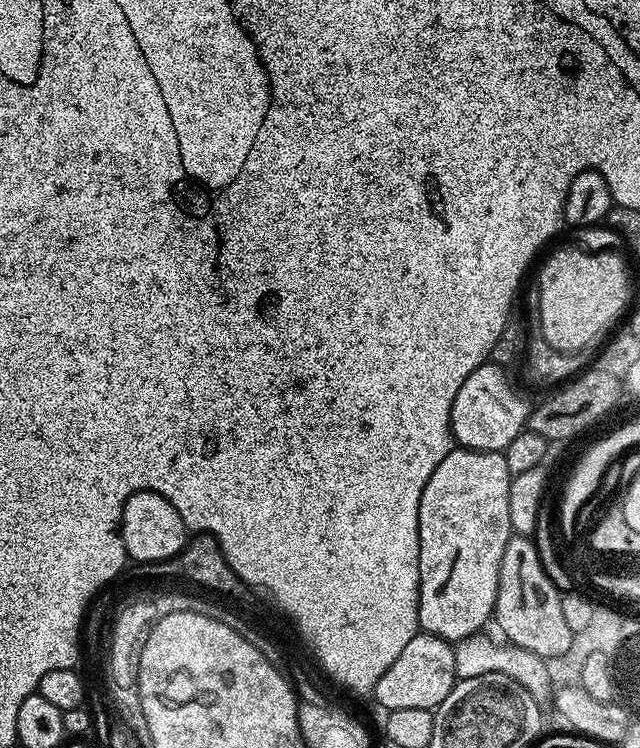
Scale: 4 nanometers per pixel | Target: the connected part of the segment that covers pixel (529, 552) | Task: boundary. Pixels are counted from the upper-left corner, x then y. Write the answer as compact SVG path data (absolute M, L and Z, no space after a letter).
M512 535L502 554L502 566L498 574L498 598L494 624L504 631L509 645L530 650L545 658L564 658L571 650L572 631L562 615L562 592L557 581L548 577L538 558L535 543L527 536Z

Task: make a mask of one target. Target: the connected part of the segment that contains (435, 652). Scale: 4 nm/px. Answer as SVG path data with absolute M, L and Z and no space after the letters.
M423 630L410 638L402 654L394 658L390 670L378 678L374 697L384 710L435 710L450 694L458 679L458 652L449 641L430 635Z

